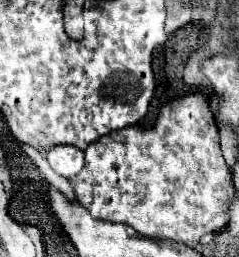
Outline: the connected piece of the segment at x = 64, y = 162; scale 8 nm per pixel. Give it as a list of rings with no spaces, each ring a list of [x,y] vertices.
[[[55,145],[47,151],[47,161],[55,173],[69,179],[81,171],[83,151],[73,145]]]

